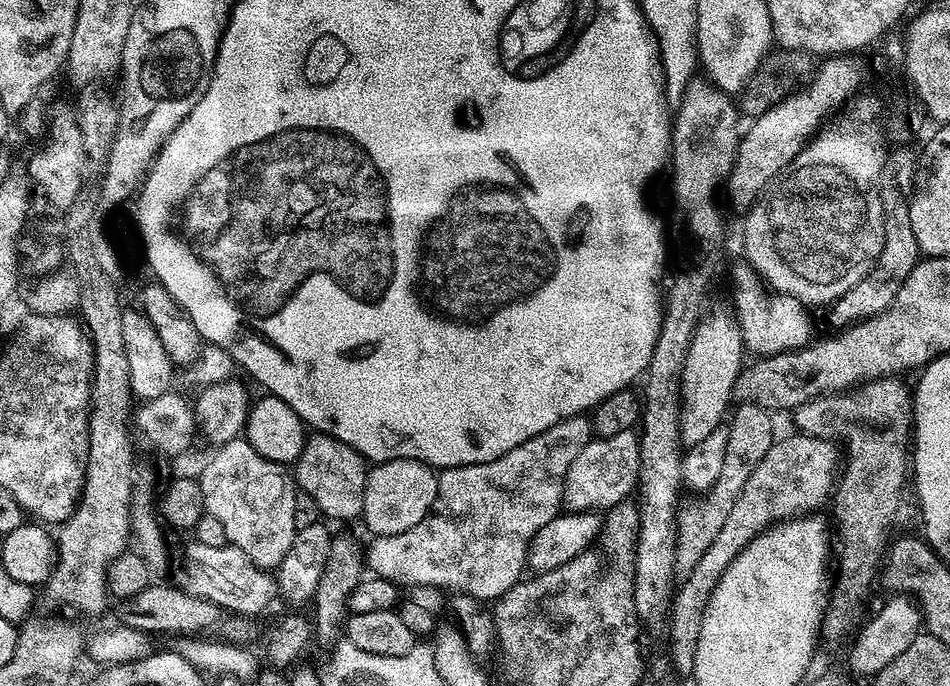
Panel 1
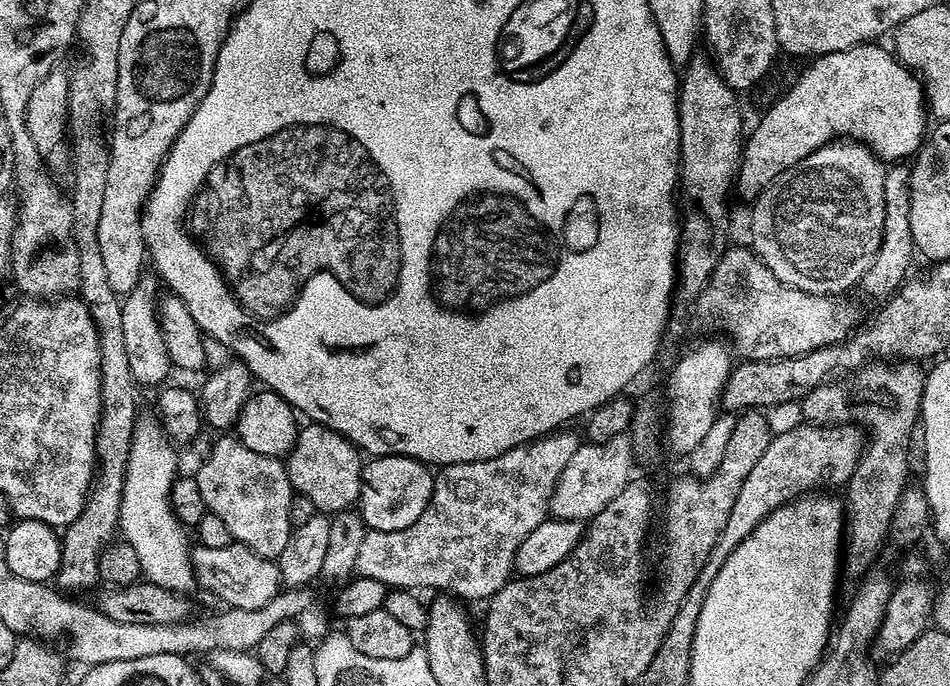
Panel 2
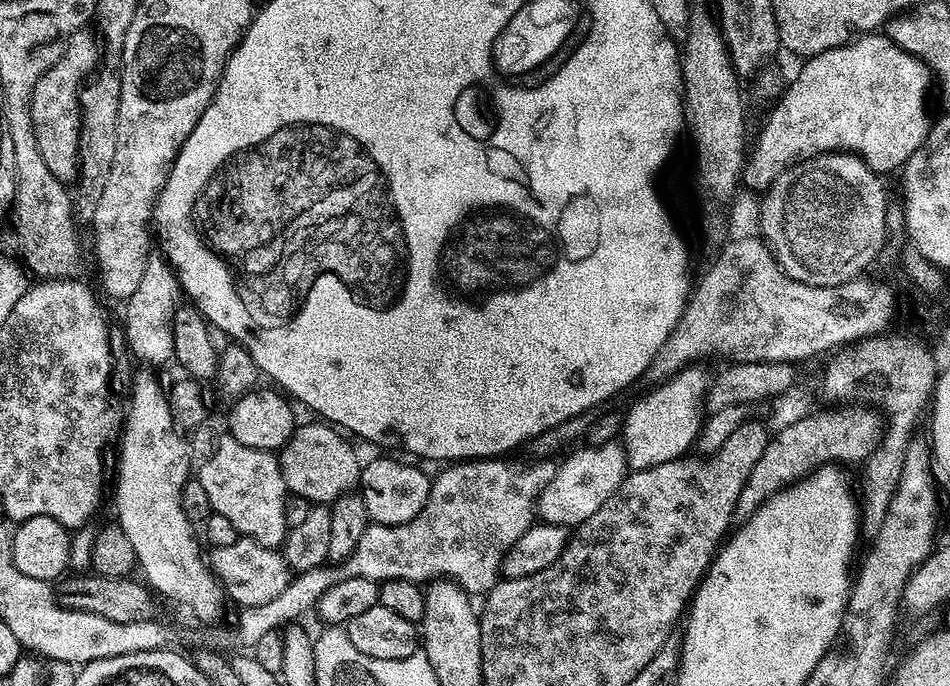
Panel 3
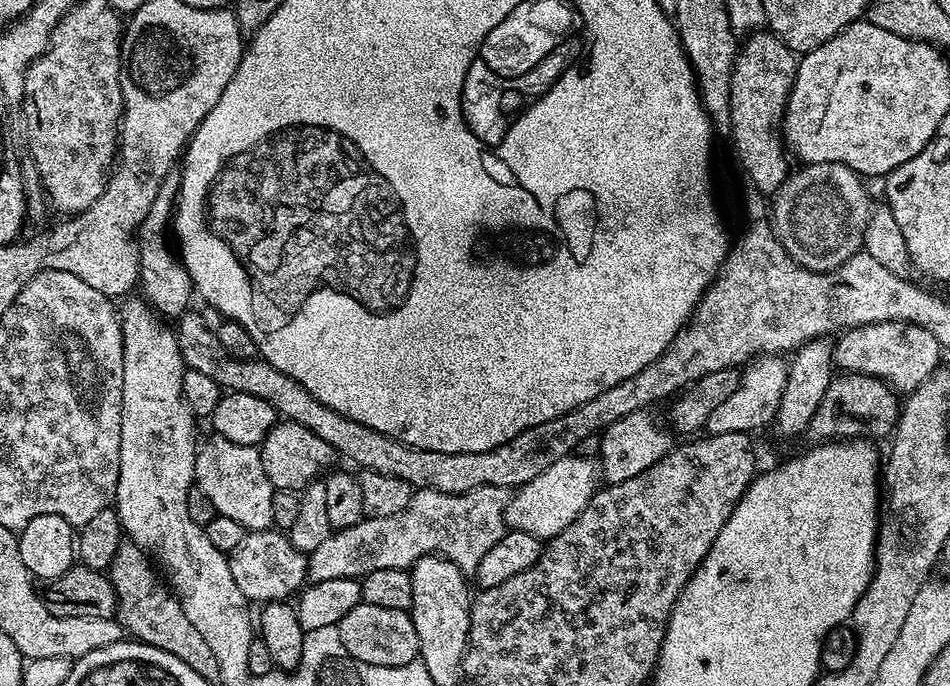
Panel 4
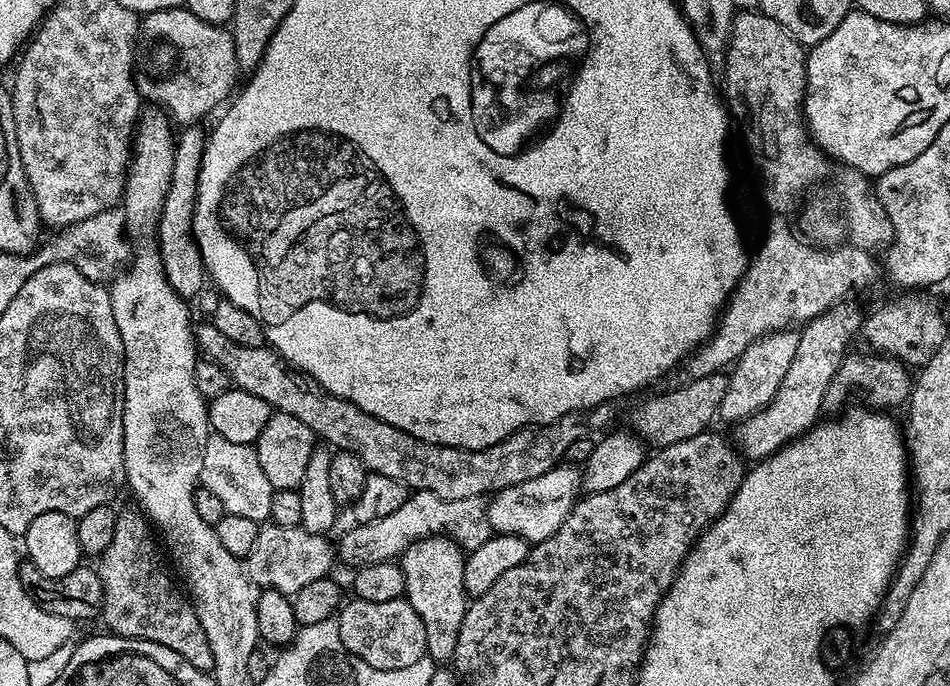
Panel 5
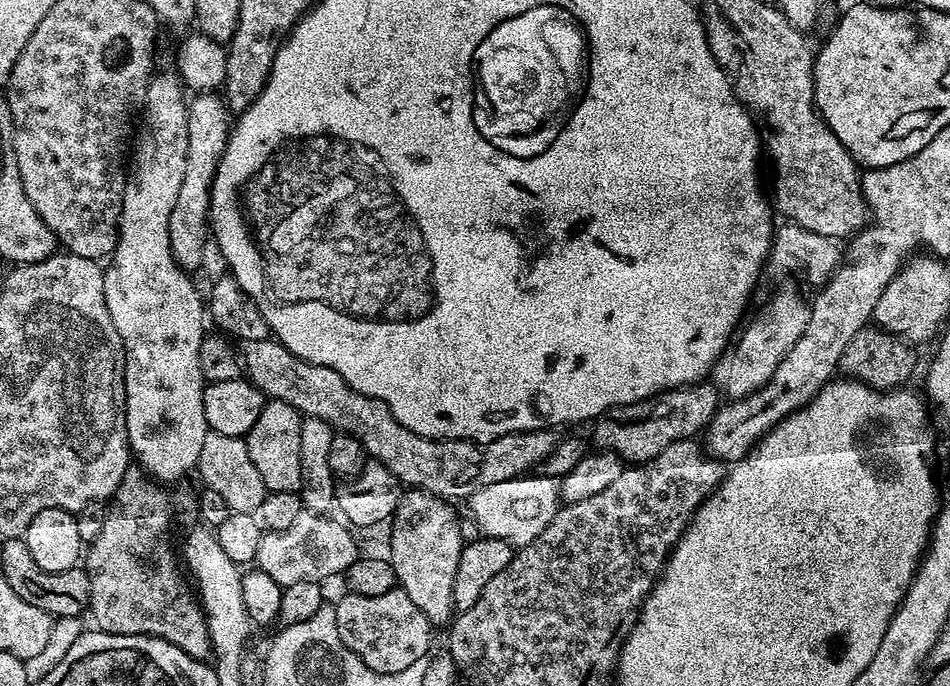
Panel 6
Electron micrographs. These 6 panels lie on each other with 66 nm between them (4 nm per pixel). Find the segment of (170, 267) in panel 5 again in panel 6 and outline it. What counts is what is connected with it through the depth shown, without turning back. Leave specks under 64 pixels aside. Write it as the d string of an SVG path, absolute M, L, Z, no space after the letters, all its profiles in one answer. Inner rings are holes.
M215 91L197 92L188 100L186 122L186 171L174 210L170 210L170 250L176 263L185 270L193 270L204 260L204 247L210 244L208 206L212 197L214 174L224 148L228 145L230 113Z

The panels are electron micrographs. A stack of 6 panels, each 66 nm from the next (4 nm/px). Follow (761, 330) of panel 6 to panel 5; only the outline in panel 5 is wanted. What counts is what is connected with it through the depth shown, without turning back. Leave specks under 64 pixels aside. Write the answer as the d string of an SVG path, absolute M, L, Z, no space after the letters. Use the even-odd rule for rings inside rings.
M796 330L773 332L770 336L754 341L731 365L726 398L722 398L719 419L739 422L755 412L761 412L772 401L774 394L778 394L778 386L782 386L782 378L786 378L786 370L790 370L790 362L794 362L799 341L800 332Z

